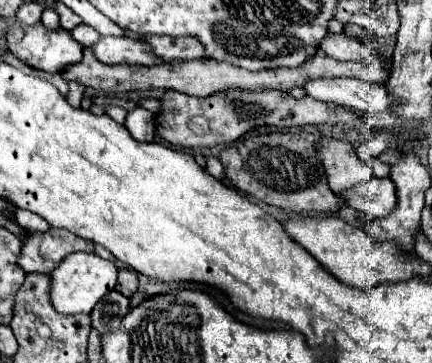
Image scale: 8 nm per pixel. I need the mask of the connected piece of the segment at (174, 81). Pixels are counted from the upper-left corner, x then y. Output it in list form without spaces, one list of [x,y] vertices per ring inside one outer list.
[[[90,47],[84,49],[84,59],[78,65],[72,65],[70,69],[64,69],[62,75],[66,81],[80,81],[86,87],[94,87],[100,91],[112,91],[112,93],[124,93],[134,89],[176,89],[180,93],[192,95],[192,97],[208,97],[214,91],[230,89],[230,87],[242,87],[242,89],[280,89],[290,91],[292,87],[304,87],[310,79],[330,79],[330,77],[356,77],[366,81],[368,85],[388,81],[384,75],[384,61],[356,61],[356,63],[342,63],[326,55],[314,55],[310,61],[306,61],[300,67],[288,69],[288,67],[276,67],[276,69],[264,69],[264,71],[248,71],[242,67],[236,67],[228,61],[214,61],[214,59],[194,59],[194,61],[176,61],[176,63],[162,63],[154,67],[138,67],[138,65],[104,65],[100,63]]]

